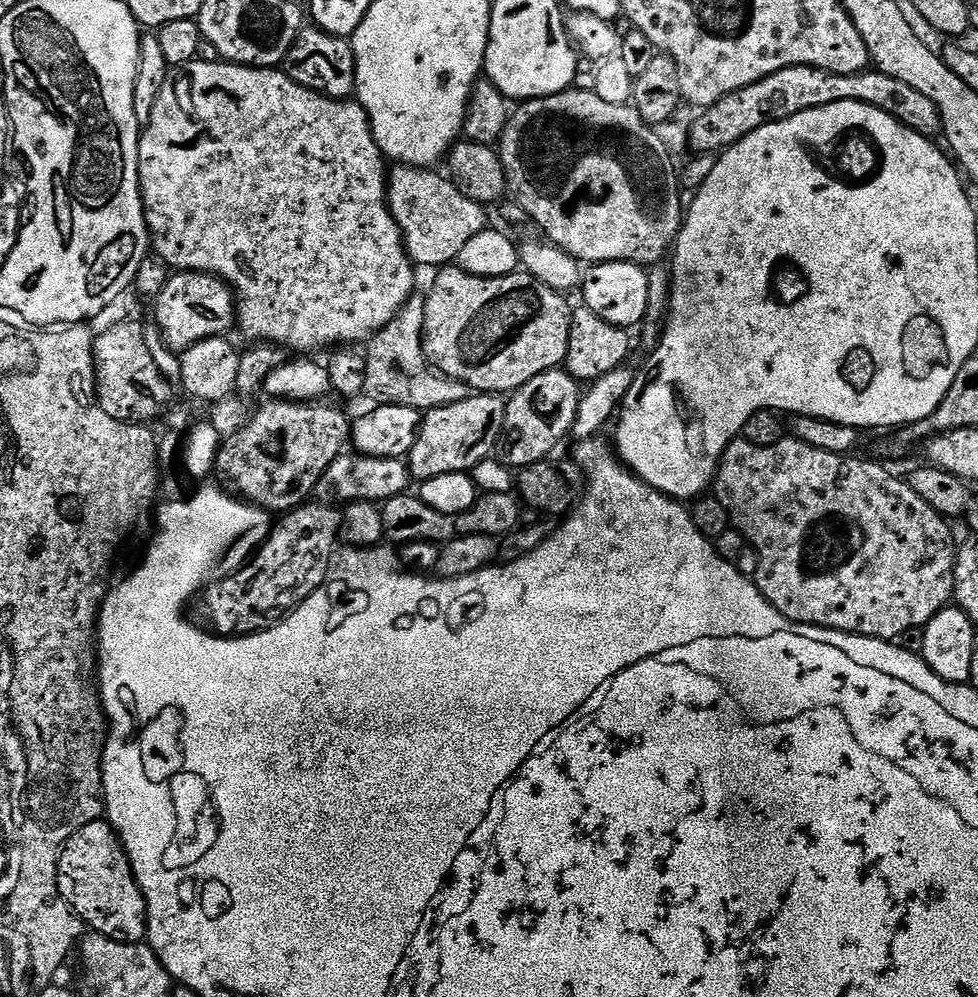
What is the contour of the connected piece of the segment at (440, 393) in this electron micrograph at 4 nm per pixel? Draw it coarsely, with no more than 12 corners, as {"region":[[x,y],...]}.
{"region":[[423,295],[367,341],[364,392],[427,410],[469,395],[436,384],[424,357]]}

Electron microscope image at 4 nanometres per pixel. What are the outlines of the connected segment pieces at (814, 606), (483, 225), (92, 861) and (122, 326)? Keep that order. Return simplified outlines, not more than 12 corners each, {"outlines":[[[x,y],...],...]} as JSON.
{"outlines":[[[737,438],[714,495],[788,620],[899,641],[958,540],[883,463]],[[447,175],[388,176],[388,208],[413,265],[436,270],[489,227]],[[107,819],[64,843],[56,885],[95,935],[148,935],[148,907]],[[129,318],[92,341],[96,401],[147,425],[173,403]]]}

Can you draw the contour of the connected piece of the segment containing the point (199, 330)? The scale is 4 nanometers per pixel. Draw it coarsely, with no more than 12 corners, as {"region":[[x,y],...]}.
{"region":[[205,272],[169,275],[154,301],[165,346],[179,354],[224,336],[234,293]]}

